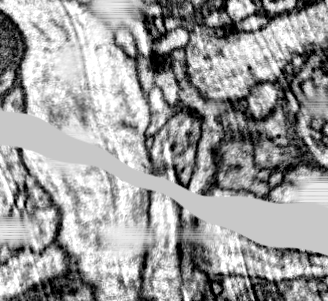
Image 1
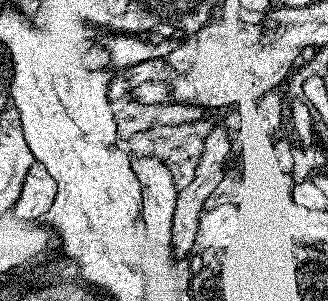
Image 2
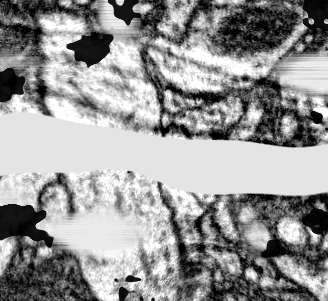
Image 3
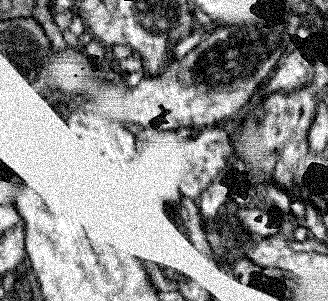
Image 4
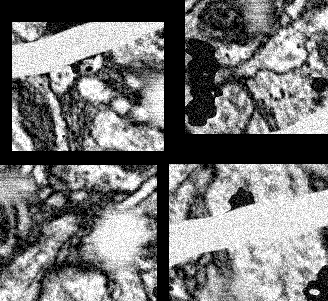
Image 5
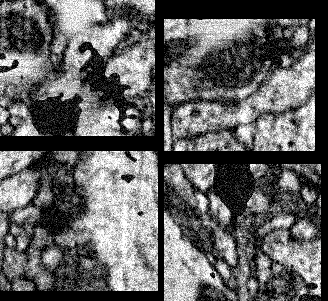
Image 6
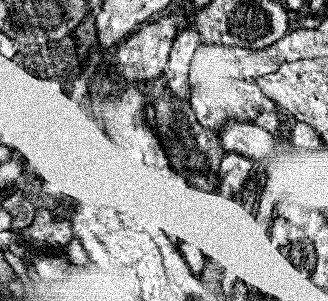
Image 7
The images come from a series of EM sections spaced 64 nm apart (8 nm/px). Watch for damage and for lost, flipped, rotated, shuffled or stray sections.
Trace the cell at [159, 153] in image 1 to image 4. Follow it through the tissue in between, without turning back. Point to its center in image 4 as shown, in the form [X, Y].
[191, 165]

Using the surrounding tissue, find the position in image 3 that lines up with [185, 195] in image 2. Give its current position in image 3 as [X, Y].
[210, 209]

